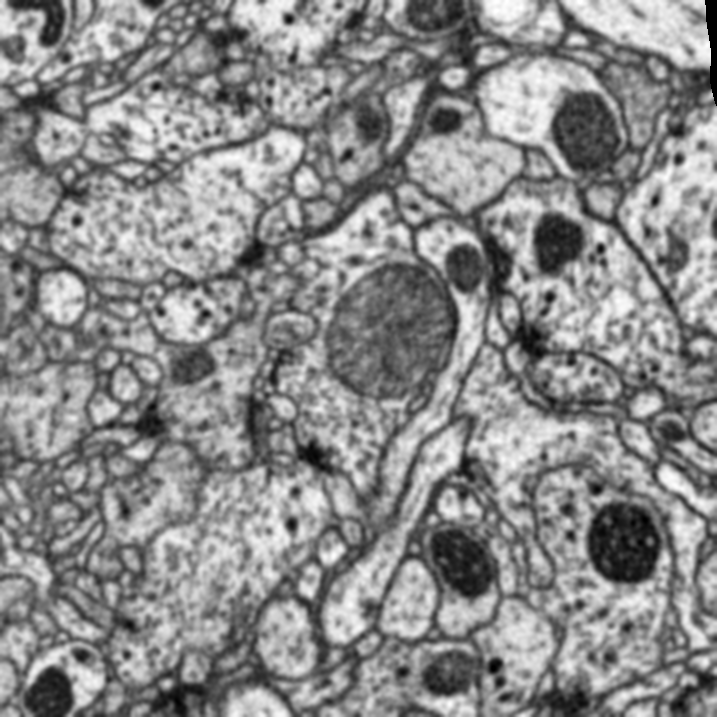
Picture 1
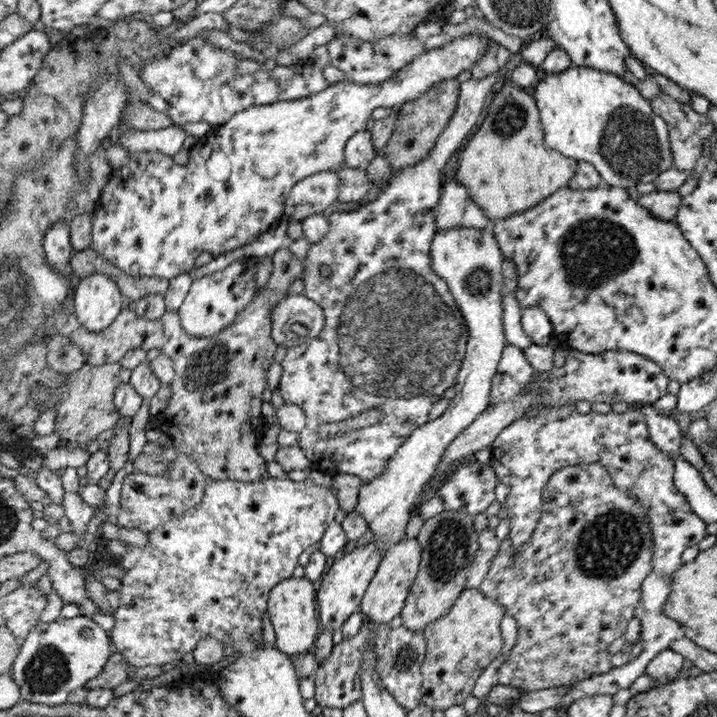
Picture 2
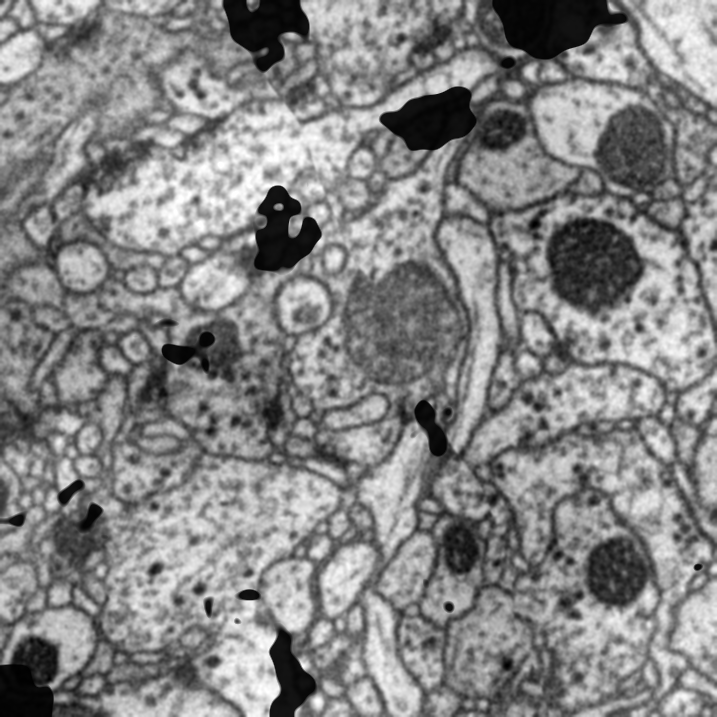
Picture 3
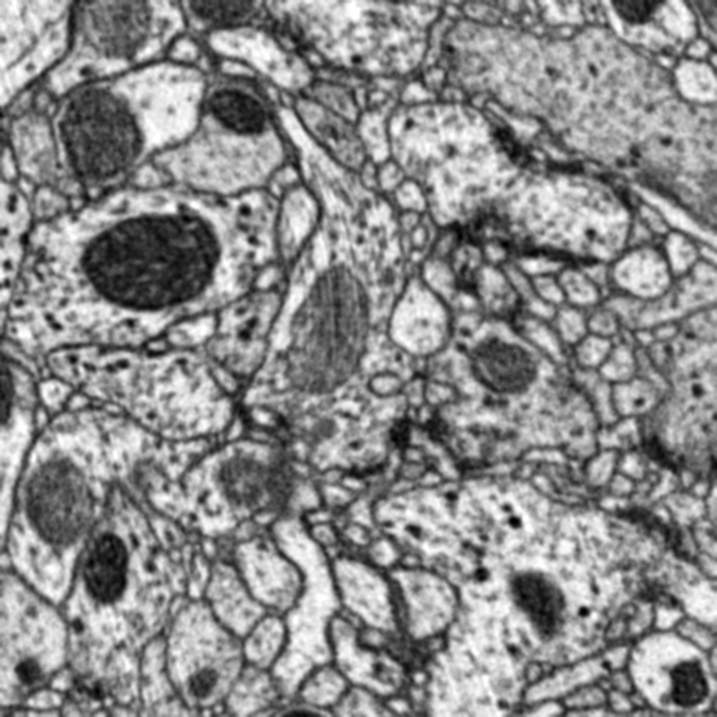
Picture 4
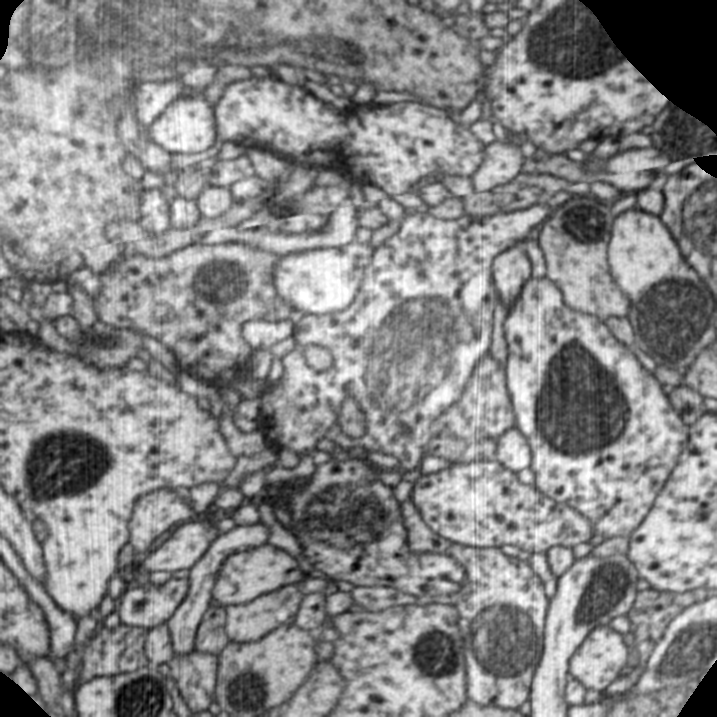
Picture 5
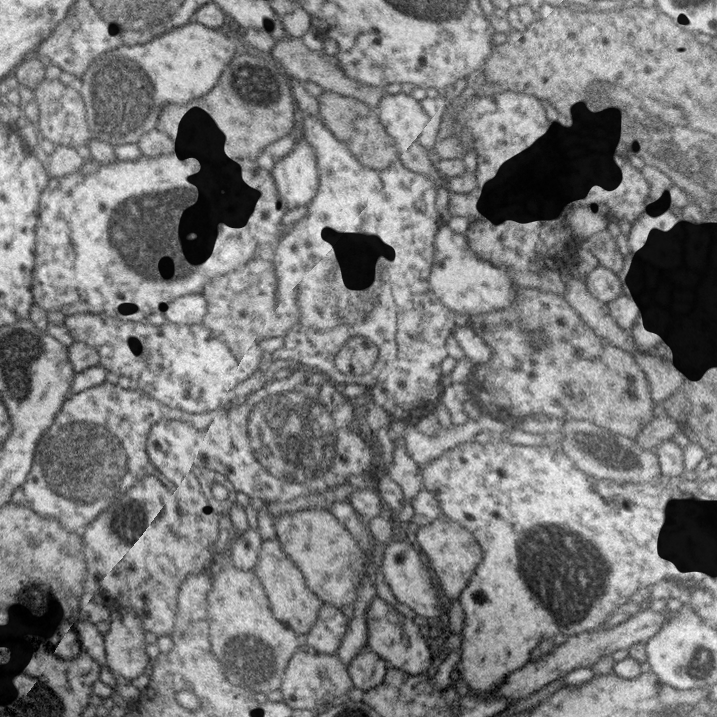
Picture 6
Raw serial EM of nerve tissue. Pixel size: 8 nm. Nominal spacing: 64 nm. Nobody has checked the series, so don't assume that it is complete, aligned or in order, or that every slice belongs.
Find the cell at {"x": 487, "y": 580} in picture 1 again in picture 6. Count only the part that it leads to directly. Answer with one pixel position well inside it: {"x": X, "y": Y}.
{"x": 289, "y": 598}

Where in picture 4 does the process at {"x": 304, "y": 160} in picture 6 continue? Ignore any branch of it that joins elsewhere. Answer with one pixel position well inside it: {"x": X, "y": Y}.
{"x": 300, "y": 211}

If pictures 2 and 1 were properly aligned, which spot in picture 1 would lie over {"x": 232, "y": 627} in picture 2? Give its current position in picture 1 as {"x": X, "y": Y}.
{"x": 216, "y": 651}

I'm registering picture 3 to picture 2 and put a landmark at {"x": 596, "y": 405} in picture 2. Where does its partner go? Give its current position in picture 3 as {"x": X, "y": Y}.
{"x": 595, "y": 421}

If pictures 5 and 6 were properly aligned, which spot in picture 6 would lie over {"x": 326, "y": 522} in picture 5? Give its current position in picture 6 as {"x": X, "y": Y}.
{"x": 299, "y": 451}

